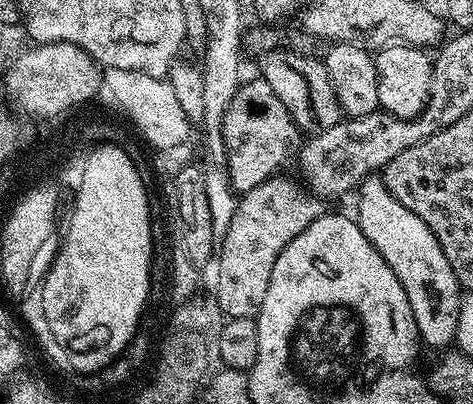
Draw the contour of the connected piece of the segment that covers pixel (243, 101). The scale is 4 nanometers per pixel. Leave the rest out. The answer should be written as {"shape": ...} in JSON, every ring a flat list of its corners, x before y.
{"shape":[[259,75,254,76,254,81,246,80,237,88,235,99,231,99,221,121,220,131,225,143,223,164,229,172,233,192,238,195,259,187,274,176,280,170,277,168,289,156,289,160,294,156,295,147,303,141,303,134,291,119,287,107,283,107,279,95,271,91,271,83]]}

